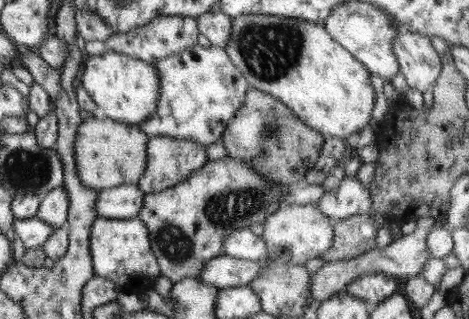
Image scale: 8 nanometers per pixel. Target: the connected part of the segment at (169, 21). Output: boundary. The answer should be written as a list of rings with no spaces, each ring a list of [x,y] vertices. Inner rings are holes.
[[[159,16],[148,24],[131,28],[124,34],[114,33],[105,40],[107,49],[124,53],[133,59],[140,59],[146,62],[155,62],[158,59],[167,57],[197,44],[197,37],[200,31],[197,27],[198,19],[191,16]]]

